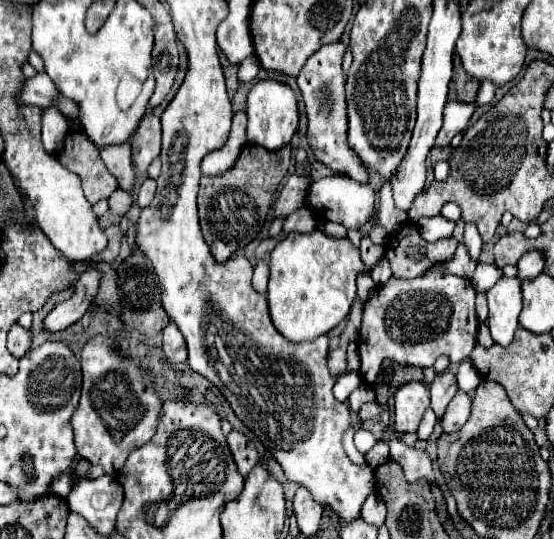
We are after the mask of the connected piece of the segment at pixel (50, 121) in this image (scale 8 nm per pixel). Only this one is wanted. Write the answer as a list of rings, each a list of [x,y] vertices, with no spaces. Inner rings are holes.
[[[45,109],[43,113],[43,147],[47,153],[57,155],[57,149],[61,149],[61,141],[65,141],[67,135],[67,119],[57,113],[57,109]]]

